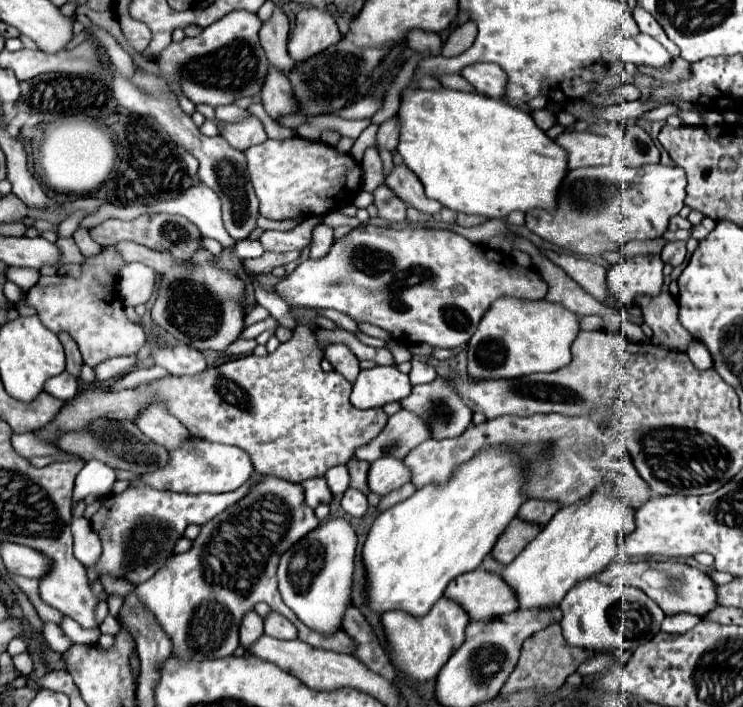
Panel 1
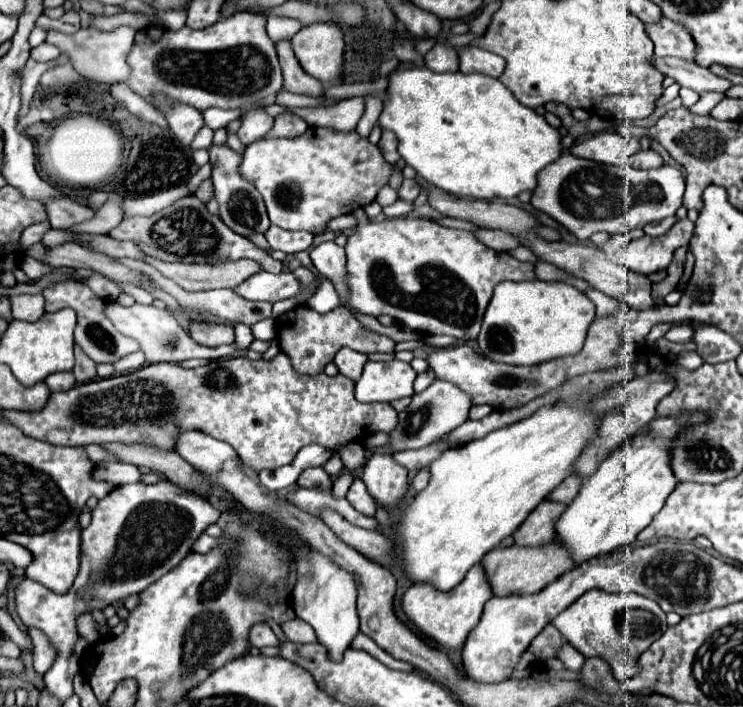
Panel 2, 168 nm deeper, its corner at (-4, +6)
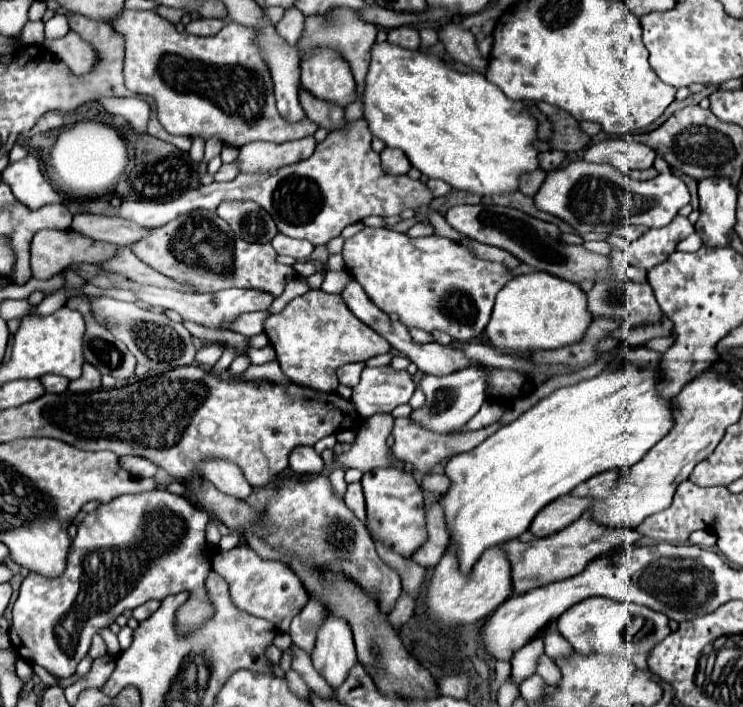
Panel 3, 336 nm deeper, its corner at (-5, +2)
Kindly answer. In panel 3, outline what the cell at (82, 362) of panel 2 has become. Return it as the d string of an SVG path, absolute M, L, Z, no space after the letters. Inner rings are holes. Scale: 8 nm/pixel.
M85 363L83 375L77 381L71 381L69 383L69 391L73 391L73 393L97 391L99 387L101 387L101 373L91 363Z

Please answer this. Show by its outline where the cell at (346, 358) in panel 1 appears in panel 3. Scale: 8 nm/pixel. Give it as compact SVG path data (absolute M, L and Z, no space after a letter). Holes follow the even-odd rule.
M349 363L349 365L343 365L337 369L337 377L339 377L339 383L341 385L347 385L347 387L355 387L359 377L361 377L361 371L363 371L363 363Z

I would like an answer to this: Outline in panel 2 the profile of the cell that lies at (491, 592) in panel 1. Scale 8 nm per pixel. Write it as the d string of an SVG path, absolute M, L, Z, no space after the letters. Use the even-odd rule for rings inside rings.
M558 543L542 547L512 545L506 549L496 547L490 553L486 553L482 559L482 567L494 597L506 597L506 595L532 595L536 591L542 591L546 585L550 585L554 579L566 573L572 567L572 561L566 557L566 551Z

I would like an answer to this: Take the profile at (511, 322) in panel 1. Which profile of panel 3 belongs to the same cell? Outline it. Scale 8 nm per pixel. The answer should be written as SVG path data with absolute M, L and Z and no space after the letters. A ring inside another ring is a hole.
M527 273L513 277L497 293L495 309L487 325L487 339L495 349L505 353L531 349L559 349L583 339L593 317L587 311L587 295L579 285L561 281L551 273Z

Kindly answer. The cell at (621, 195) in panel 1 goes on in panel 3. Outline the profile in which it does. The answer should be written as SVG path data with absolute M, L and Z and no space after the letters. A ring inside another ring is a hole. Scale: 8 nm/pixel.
M573 161L559 171L547 173L541 189L535 195L537 209L551 213L569 223L577 233L613 233L623 225L665 227L677 211L691 201L687 185L675 173L659 173L649 181L633 181L611 165L595 165Z

